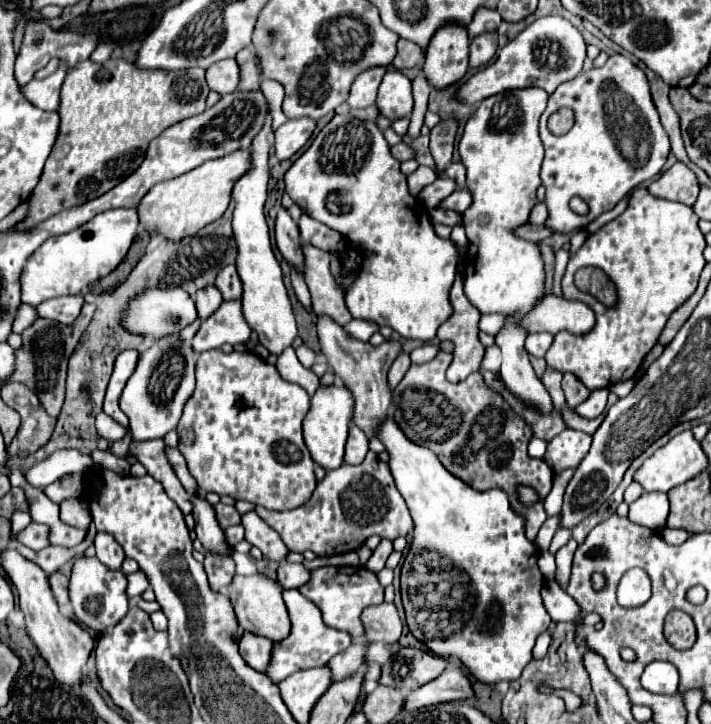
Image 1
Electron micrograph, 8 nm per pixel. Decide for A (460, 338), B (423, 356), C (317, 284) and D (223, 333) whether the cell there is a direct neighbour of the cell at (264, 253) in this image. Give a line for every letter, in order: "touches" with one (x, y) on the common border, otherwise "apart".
A: apart
B: apart
C: apart
D: touches (244, 317)

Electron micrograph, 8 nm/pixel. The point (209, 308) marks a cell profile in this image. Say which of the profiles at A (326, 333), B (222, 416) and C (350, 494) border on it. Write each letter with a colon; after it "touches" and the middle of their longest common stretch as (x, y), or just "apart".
A: apart
B: apart
C: apart

